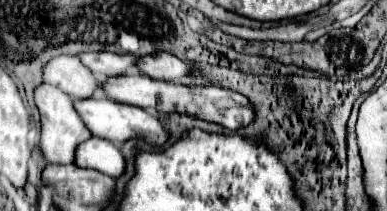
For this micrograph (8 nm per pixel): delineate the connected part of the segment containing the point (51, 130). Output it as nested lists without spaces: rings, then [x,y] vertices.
[[[41,83],[35,87],[35,105],[41,113],[41,153],[43,157],[47,159],[47,163],[63,163],[63,165],[73,163],[75,147],[83,139],[91,137],[91,133],[79,119],[77,111],[73,109],[73,99],[67,93],[59,91],[57,87],[49,83]]]

